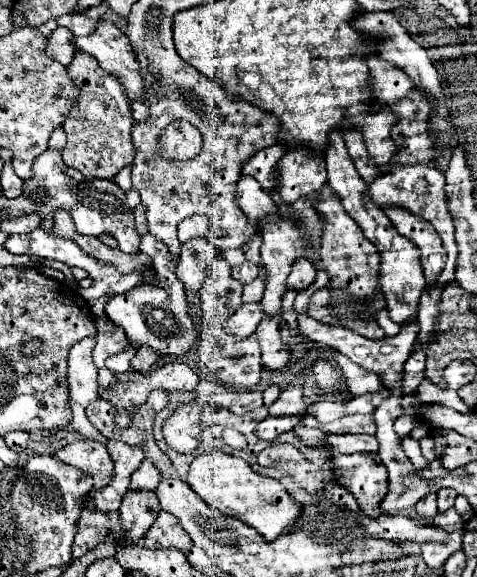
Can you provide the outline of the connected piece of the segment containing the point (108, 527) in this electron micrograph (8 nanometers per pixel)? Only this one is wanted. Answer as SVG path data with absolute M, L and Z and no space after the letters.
M82 510L80 522L78 522L78 532L76 532L74 544L72 544L72 556L78 558L104 540L118 542L118 536L120 536L118 512L104 514L100 510Z

